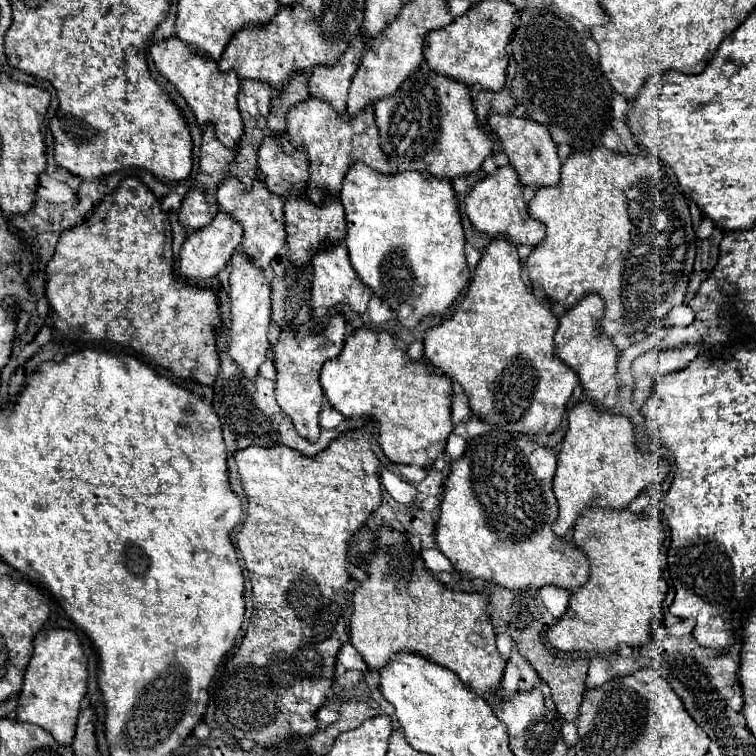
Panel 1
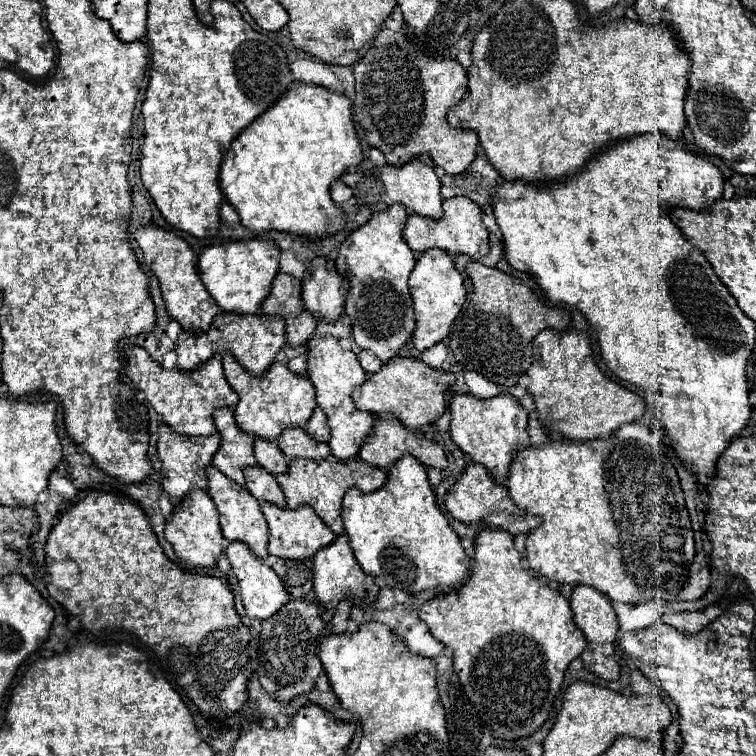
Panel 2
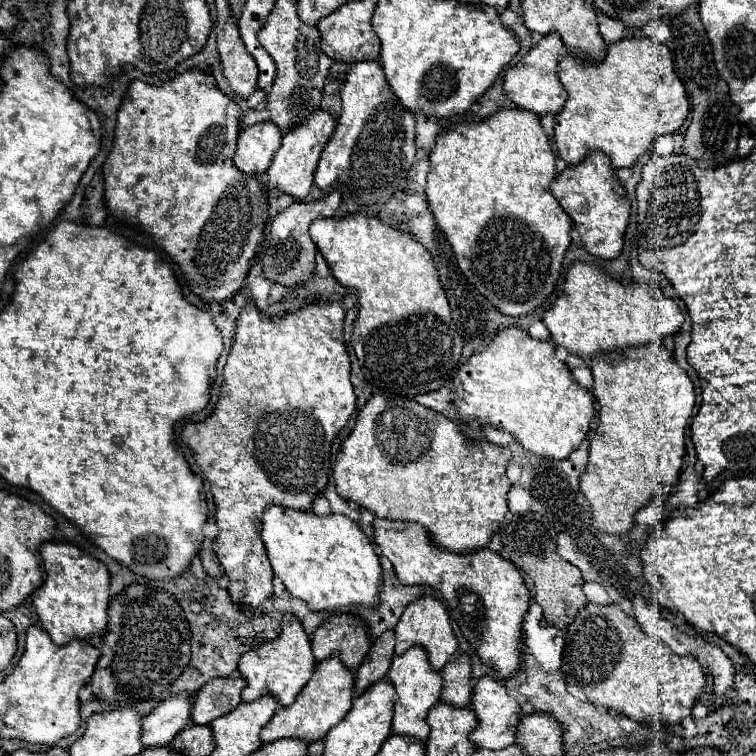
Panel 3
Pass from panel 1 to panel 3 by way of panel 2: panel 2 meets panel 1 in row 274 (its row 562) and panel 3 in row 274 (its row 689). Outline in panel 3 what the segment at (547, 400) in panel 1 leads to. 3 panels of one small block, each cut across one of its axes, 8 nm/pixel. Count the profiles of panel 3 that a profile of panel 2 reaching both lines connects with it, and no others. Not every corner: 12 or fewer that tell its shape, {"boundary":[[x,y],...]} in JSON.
{"boundary":[[528,110],[436,138],[426,198],[506,316],[554,292],[572,218]]}

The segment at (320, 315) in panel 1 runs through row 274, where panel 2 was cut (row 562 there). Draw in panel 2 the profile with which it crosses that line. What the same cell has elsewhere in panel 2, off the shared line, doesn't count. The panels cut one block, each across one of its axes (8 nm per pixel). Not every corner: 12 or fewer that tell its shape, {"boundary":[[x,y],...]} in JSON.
{"boundary":[[340,534],[318,550],[314,592],[324,614],[348,596],[374,608],[380,586]]}

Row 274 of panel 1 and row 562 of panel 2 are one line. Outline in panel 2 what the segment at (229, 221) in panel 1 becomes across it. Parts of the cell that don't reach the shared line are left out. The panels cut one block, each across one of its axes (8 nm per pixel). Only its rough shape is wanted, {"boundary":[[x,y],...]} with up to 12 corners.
{"boundary":[[202,488],[172,508],[166,540],[192,568],[214,566],[224,536]]}

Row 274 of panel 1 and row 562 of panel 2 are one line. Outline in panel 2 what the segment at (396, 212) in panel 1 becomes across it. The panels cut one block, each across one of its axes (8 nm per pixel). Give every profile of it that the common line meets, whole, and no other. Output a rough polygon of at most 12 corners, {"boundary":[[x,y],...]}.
{"boundary":[[404,454],[342,522],[390,588],[456,588],[470,558]]}

